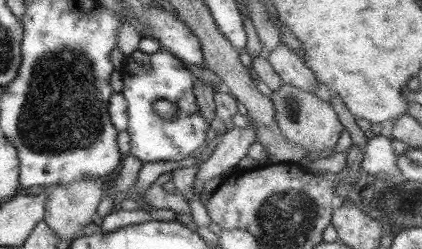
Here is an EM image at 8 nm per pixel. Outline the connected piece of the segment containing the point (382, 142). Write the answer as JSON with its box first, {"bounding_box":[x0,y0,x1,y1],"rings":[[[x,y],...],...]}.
{"bounding_box":[361,136,397,174],"rings":[[[375,136],[368,141],[367,152],[361,164],[361,172],[367,174],[386,173],[396,169],[397,156],[385,137]]]}

